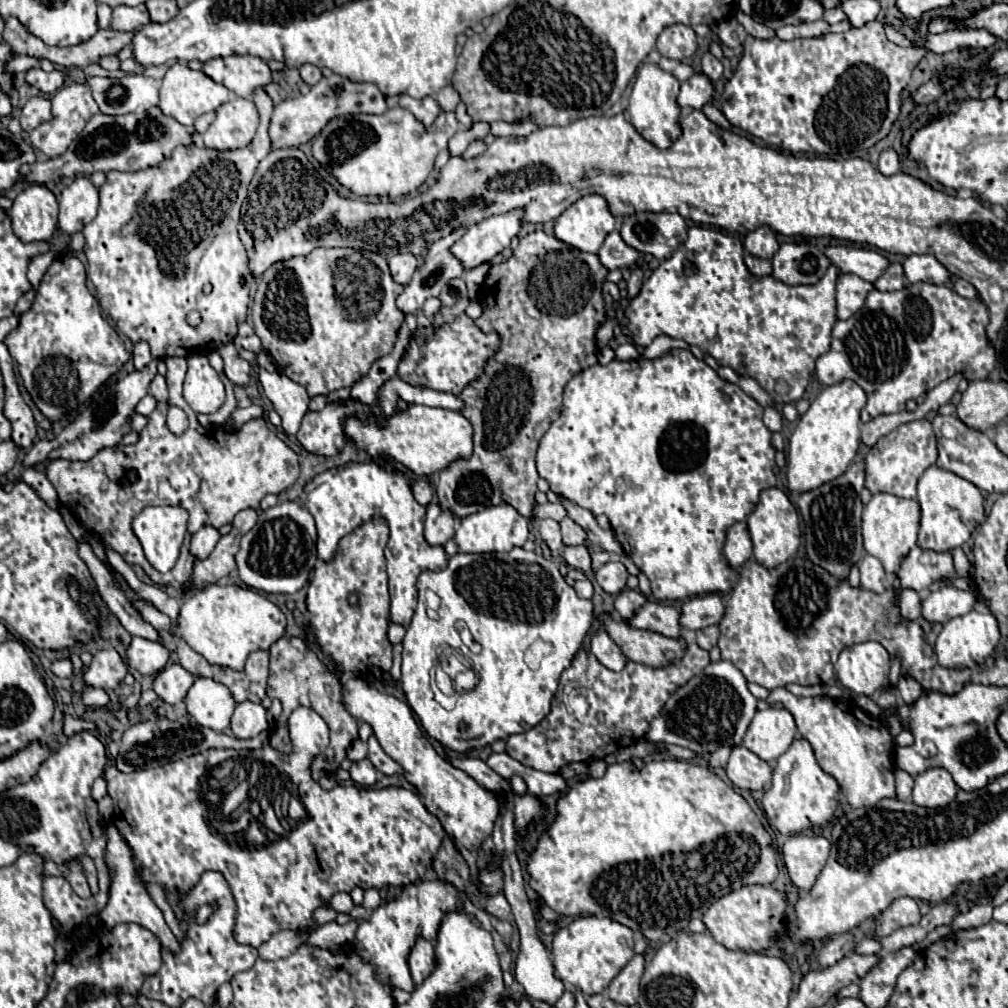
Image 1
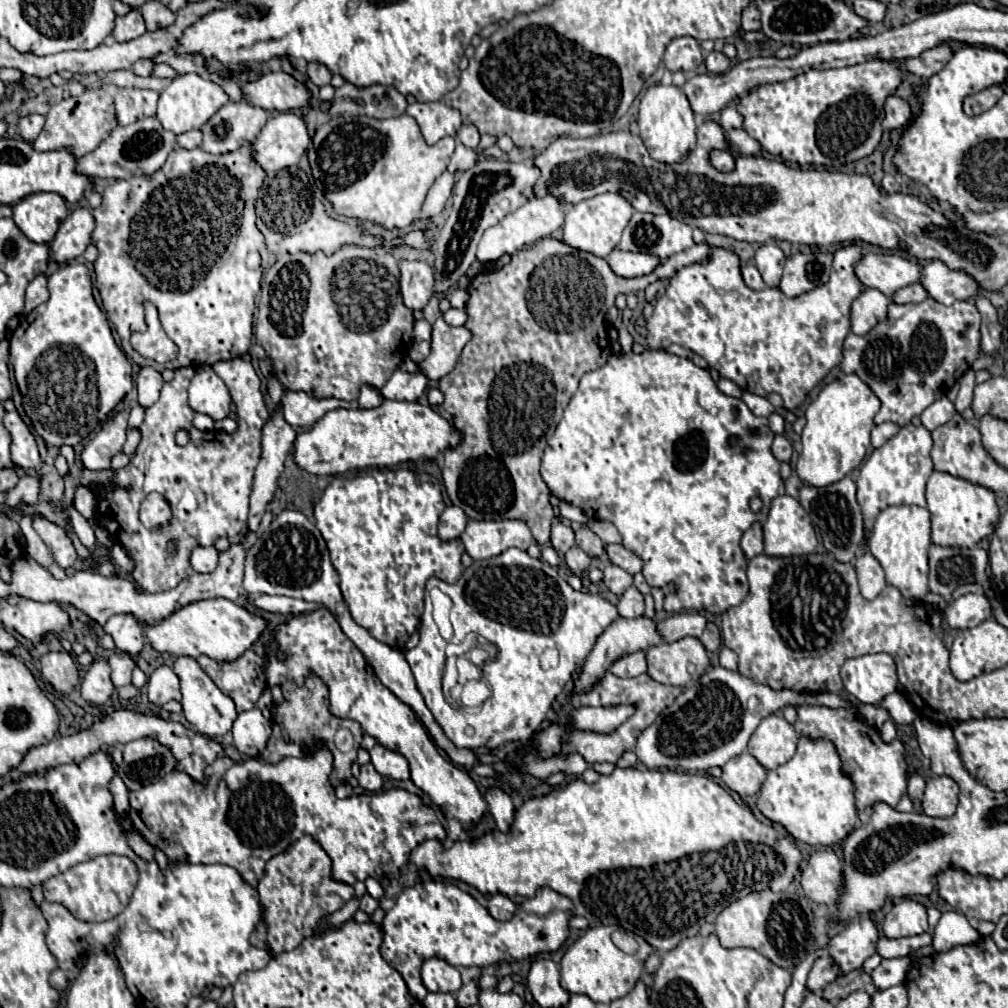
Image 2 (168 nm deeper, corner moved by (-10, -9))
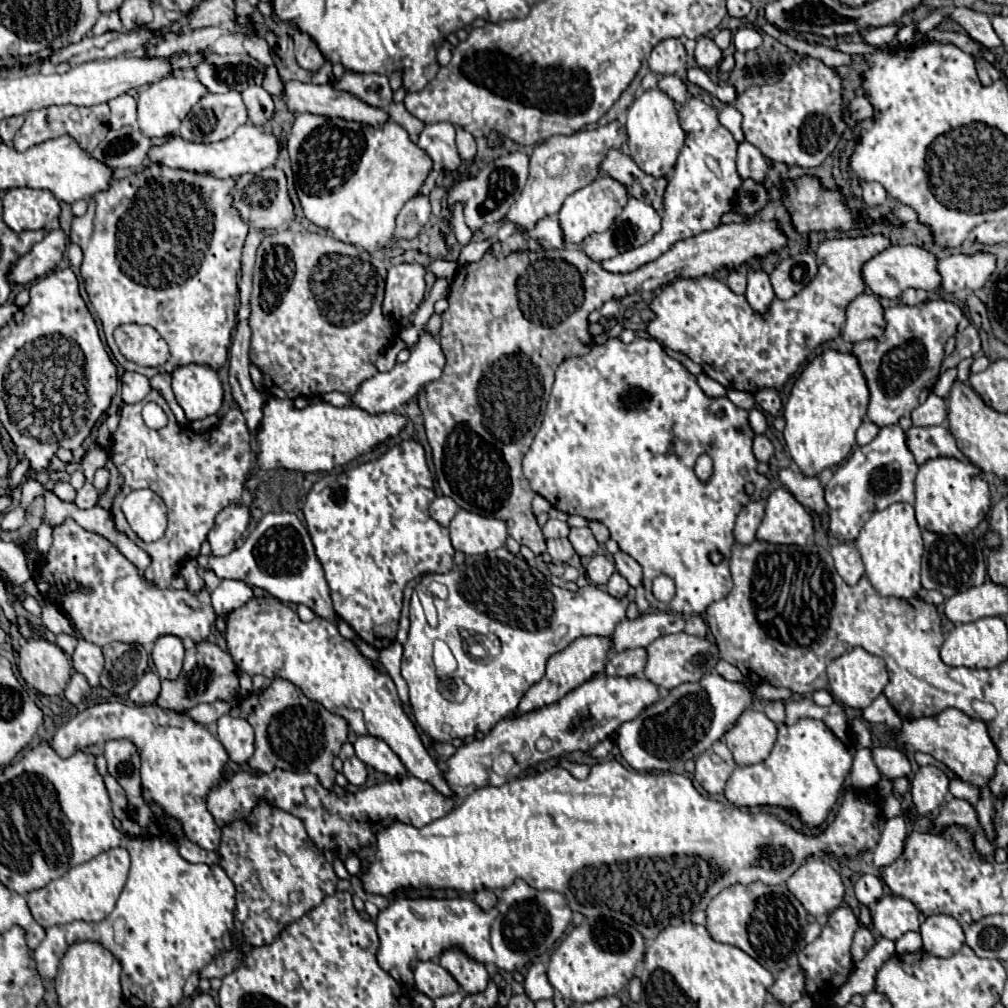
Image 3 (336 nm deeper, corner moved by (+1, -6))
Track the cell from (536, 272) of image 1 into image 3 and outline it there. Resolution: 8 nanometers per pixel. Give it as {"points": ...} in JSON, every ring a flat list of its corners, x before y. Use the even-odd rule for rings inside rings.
{"points":[[745,221,719,225,713,231,677,241,659,259,625,275,613,275,605,271,577,247,511,253,503,259,485,253,481,261,463,265,457,271,451,293,447,297,449,309,441,315,443,325,439,343,447,359,443,375,437,381,427,383,425,389,417,395,425,419,427,439,433,449,433,463,441,491,451,497,461,509,477,511,479,515,489,515,505,521,509,537,519,541,519,545,527,545,535,553,535,557,543,555,547,551,545,537,531,511,535,493,531,491,521,471,521,459,541,427,557,363,561,363,565,355,587,355,593,347,593,339,587,333,587,315,609,299,633,295,635,291,655,291,657,287,673,283,677,277,697,279,711,275,723,267,733,269,743,263,753,263,757,259,763,259,765,255,781,251,785,245,787,237,777,227,777,221],[523,355,531,363,523,363,523,359,503,359]]}

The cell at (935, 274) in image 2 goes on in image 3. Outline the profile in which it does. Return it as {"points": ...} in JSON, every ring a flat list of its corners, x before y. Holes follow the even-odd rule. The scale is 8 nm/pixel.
{"points":[[971,253,971,255,951,255,939,261,937,269,943,277,941,289,945,293,957,293,967,289,975,291,995,273,997,257,993,253]]}

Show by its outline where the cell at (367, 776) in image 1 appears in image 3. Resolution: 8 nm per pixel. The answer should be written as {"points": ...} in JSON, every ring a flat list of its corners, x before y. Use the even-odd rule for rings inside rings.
{"points":[[357,757,345,759,341,773,345,775,345,779,347,779,351,785,363,785,363,783,365,783,365,777,367,777,365,765,363,765]]}

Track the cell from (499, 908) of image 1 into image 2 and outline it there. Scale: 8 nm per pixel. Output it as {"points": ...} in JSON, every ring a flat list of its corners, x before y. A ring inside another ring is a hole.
{"points":[[494,894,488,900,488,912,496,920,510,920,514,916,514,912,516,912,516,904,504,894]]}

